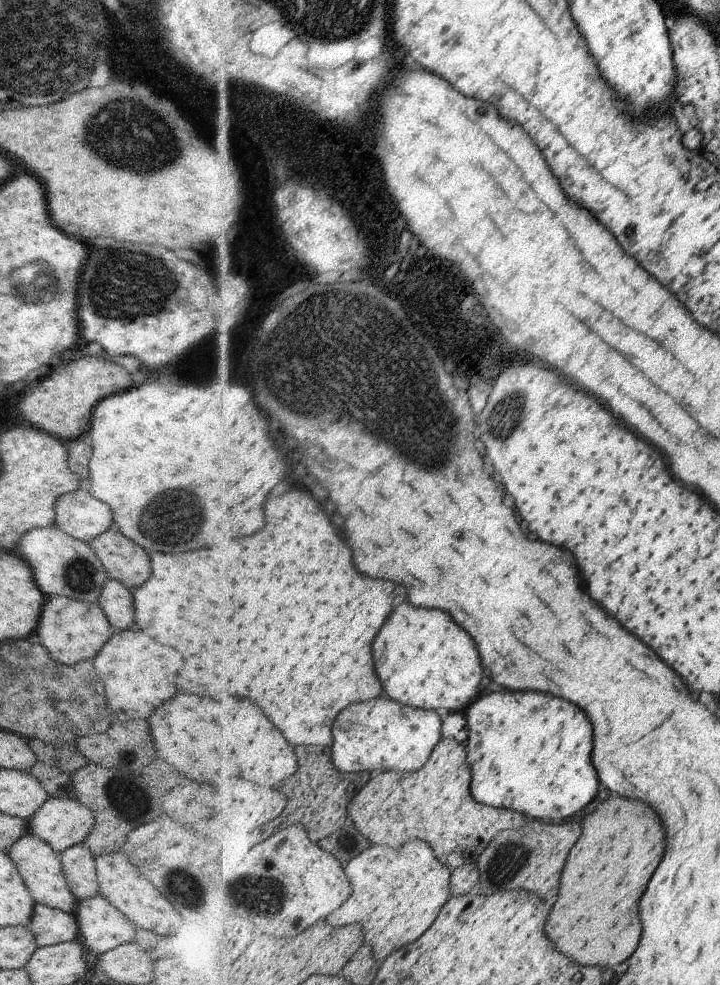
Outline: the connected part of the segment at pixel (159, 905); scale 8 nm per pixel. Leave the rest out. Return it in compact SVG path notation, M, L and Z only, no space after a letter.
M121 850L96 857L96 876L100 884L100 895L104 896L114 908L120 910L138 928L152 930L156 934L174 932L174 924L178 924L180 914L154 888L152 882L140 874L138 868Z

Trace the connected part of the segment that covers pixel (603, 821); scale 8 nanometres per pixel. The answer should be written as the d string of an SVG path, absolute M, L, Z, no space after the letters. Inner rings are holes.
M620 796L608 798L582 822L582 836L572 846L558 900L546 919L544 932L556 950L580 966L614 966L638 946L638 900L646 890L664 852L664 828L658 816L642 802Z

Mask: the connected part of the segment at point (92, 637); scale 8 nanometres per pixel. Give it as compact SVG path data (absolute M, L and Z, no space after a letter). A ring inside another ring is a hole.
M53 596L46 599L34 638L43 643L52 660L68 666L92 661L114 633L114 629L98 603Z

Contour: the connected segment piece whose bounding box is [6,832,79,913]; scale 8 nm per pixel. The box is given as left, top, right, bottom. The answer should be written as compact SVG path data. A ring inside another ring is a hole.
M30 832L24 833L24 836L12 845L6 853L12 859L14 866L20 872L26 888L30 892L30 896L37 904L46 905L50 908L63 910L67 913L74 913L77 909L78 898L72 894L72 890L68 888L66 876L64 876L64 868L62 868L61 857L50 844L40 840Z

